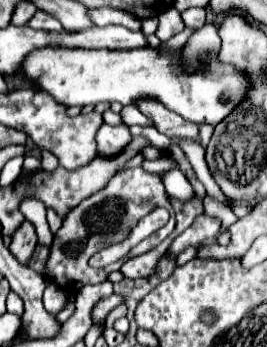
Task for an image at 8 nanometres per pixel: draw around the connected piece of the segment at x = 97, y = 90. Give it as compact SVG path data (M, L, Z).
M36 48L24 56L20 78L32 86L40 86L56 102L68 106L86 106L98 102L134 104L138 98L156 98L168 110L180 114L194 124L212 124L228 116L240 104L246 92L244 76L220 60L208 68L188 74L178 62L180 52L158 54L158 48L140 50L110 50L110 48Z

